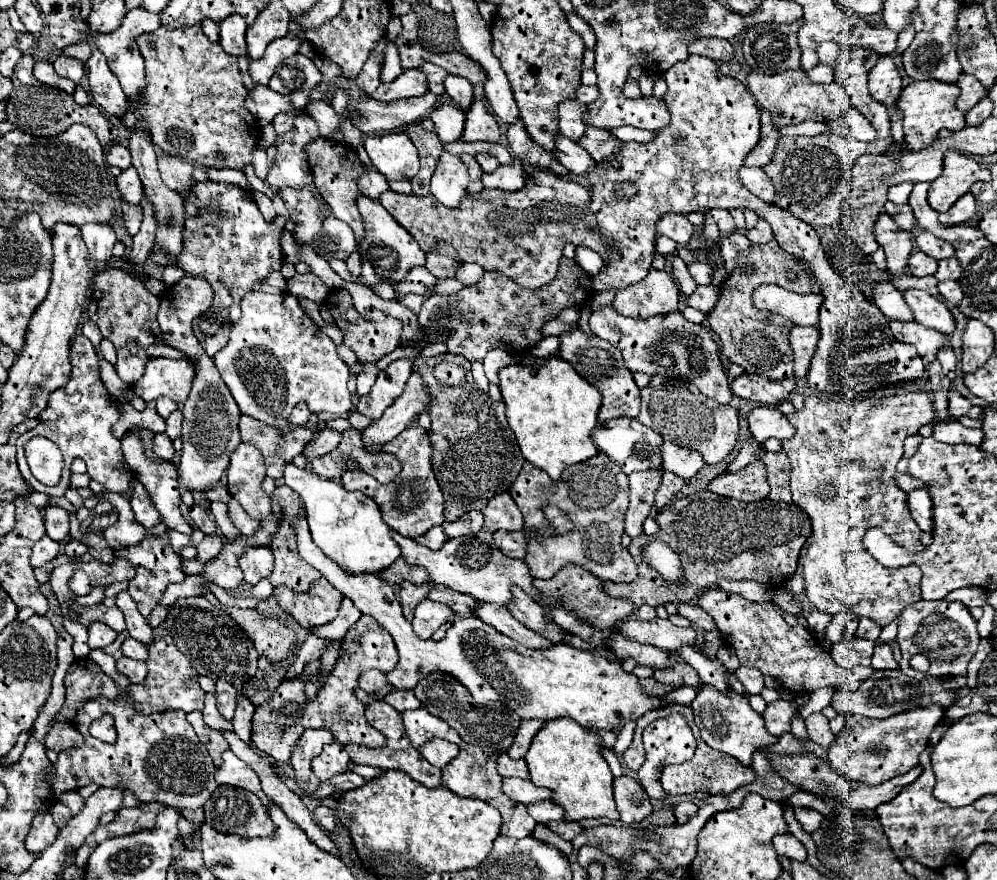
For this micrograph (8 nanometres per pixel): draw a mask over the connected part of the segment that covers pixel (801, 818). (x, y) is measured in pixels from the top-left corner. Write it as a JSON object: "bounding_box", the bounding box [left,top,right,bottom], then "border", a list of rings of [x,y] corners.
{"bounding_box":[793,807,823,833],"border":[[[793,807],[795,811],[795,819],[801,823],[801,827],[807,831],[807,833],[813,833],[821,821],[823,821],[823,815],[817,813],[815,809],[807,809],[807,807]]]}

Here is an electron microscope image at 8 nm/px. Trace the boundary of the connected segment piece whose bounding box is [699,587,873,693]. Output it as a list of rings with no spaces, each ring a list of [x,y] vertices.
[[[717,587],[705,591],[699,597],[699,607],[703,607],[713,619],[721,635],[735,647],[741,665],[755,667],[763,675],[781,679],[781,685],[791,693],[811,693],[815,689],[831,687],[855,691],[861,681],[869,679],[871,667],[843,669],[831,661],[831,655],[817,643],[817,639],[803,625],[789,625],[773,603],[753,603],[735,593],[725,593]]]

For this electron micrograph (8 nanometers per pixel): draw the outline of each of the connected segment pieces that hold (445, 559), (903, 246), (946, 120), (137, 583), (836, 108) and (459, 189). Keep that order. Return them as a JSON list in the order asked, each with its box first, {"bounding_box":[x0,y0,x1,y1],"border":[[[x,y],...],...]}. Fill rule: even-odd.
[{"bounding_box":[393,527,545,605],"border":[[[485,527],[475,537],[447,539],[443,543],[443,547],[437,549],[437,551],[427,549],[427,547],[415,543],[413,539],[407,539],[407,537],[399,535],[399,533],[393,533],[393,539],[399,543],[401,555],[405,557],[407,563],[425,567],[431,573],[431,579],[435,583],[449,585],[451,589],[455,589],[459,593],[473,595],[479,601],[497,603],[497,605],[509,605],[513,601],[513,593],[511,593],[513,585],[521,587],[535,601],[543,601],[545,599],[545,595],[533,585],[535,579],[533,579],[533,575],[529,571],[529,565],[523,563],[523,559],[511,559],[511,557],[503,555],[495,547],[493,535]]]},{"bounding_box":[875,213,913,277],"border":[[[881,213],[875,223],[875,237],[885,249],[887,271],[893,277],[907,275],[907,259],[913,251],[913,235],[909,231],[901,231],[887,213]]]},{"bounding_box":[897,81,965,149],"border":[[[911,81],[897,101],[899,109],[903,111],[903,131],[905,131],[905,143],[909,149],[923,149],[927,147],[939,133],[939,129],[951,129],[959,131],[965,127],[965,113],[961,113],[955,107],[955,101],[959,97],[959,87],[955,83],[943,83],[943,81]]]},{"bounding_box":[115,537,187,617],"border":[[[157,537],[157,539],[143,539],[133,547],[125,547],[125,549],[115,549],[117,557],[123,557],[127,561],[131,561],[137,569],[135,577],[129,581],[129,595],[135,599],[139,613],[143,613],[143,617],[149,617],[151,611],[159,605],[163,593],[167,591],[167,587],[171,583],[179,583],[183,581],[187,575],[181,571],[181,559],[179,555],[171,549],[169,541],[165,537]]]},{"bounding_box":[747,69,851,127],"border":[[[801,69],[779,73],[779,75],[763,75],[763,73],[751,71],[747,77],[747,83],[749,83],[749,91],[757,99],[757,103],[773,115],[773,121],[779,127],[803,123],[807,119],[823,121],[825,115],[827,115],[827,121],[831,121],[833,117],[839,117],[839,113],[843,113],[851,105],[851,99],[841,85],[837,85],[837,83],[829,83],[829,85],[809,83],[809,79],[805,77],[805,73]]]},{"bounding_box":[431,151,467,209],"border":[[[443,151],[441,161],[431,177],[431,195],[435,195],[445,207],[455,209],[467,195],[467,183],[467,165],[457,155]]]}]

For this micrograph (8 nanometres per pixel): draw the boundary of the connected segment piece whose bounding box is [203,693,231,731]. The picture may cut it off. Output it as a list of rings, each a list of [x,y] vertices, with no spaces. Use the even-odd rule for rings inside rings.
[[[207,693],[207,697],[205,697],[203,719],[205,719],[205,723],[207,723],[209,727],[213,727],[213,729],[217,729],[217,731],[227,731],[227,729],[231,729],[231,721],[227,721],[227,719],[219,713],[215,693]]]

